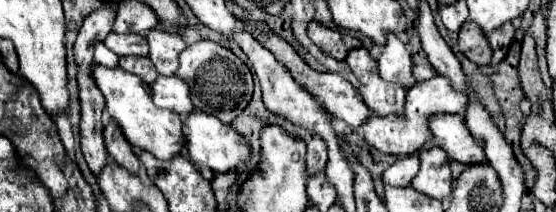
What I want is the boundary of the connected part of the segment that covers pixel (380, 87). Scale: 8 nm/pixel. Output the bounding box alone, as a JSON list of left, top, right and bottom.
[345,48,405,116]

